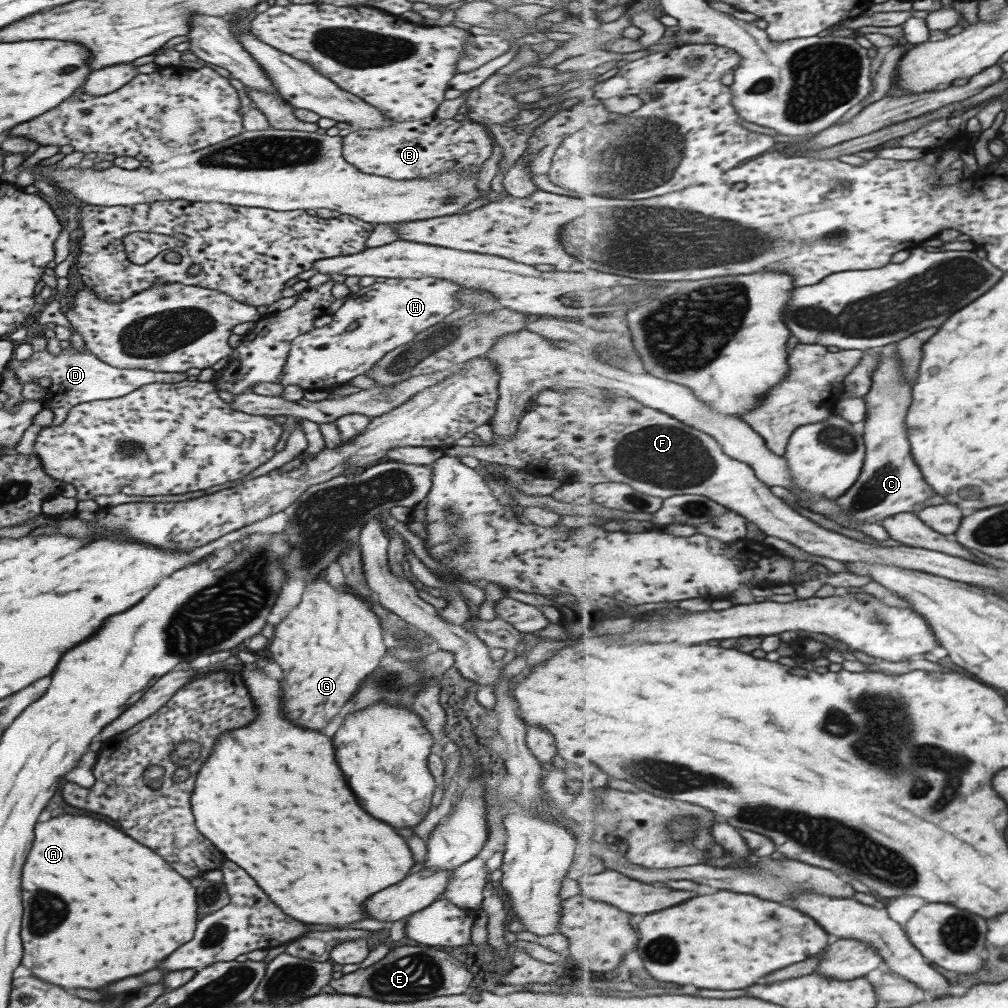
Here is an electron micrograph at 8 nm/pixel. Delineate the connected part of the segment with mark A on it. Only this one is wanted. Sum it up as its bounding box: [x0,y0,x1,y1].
[20,814,199,990]

